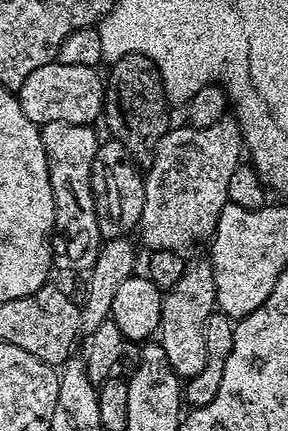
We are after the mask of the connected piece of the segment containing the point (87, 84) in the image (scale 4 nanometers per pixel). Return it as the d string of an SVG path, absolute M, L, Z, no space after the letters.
M47 62L42 68L34 68L30 76L26 76L26 84L18 92L22 112L31 122L65 122L86 126L96 121L104 113L105 79L101 71L94 66L82 64L62 64Z

